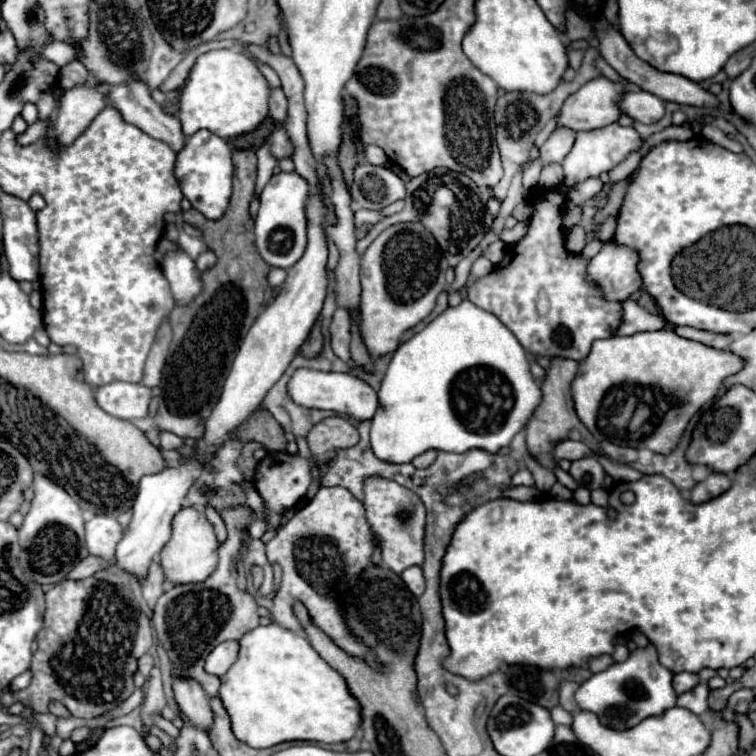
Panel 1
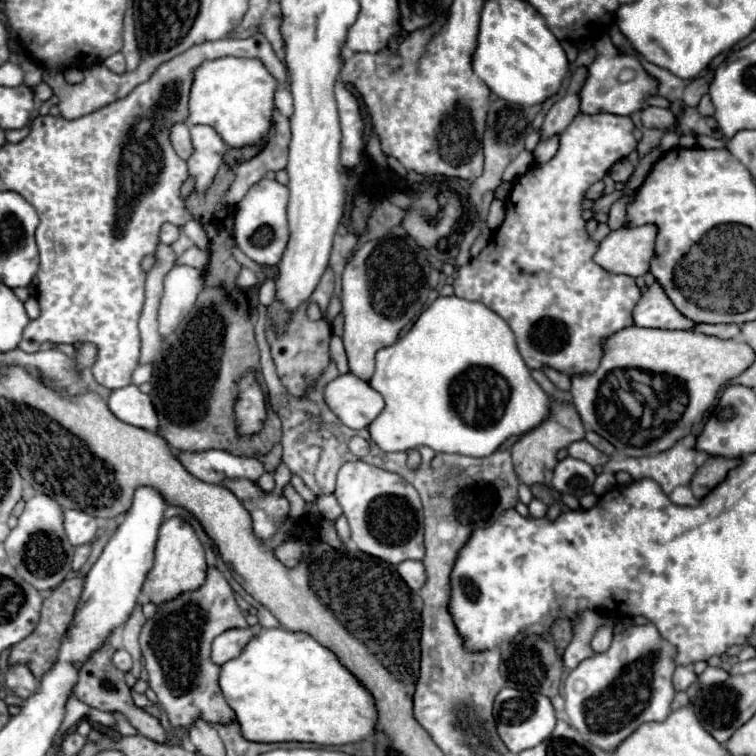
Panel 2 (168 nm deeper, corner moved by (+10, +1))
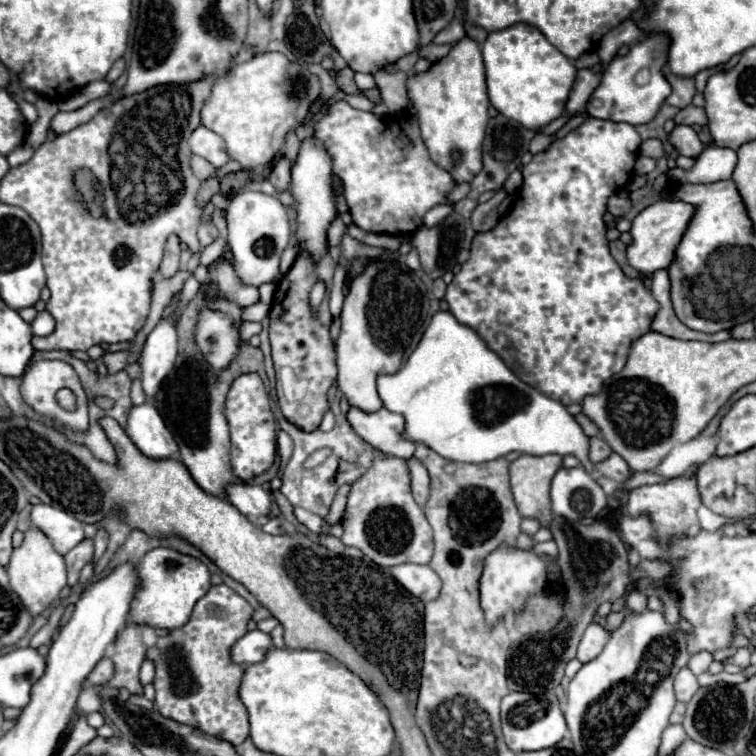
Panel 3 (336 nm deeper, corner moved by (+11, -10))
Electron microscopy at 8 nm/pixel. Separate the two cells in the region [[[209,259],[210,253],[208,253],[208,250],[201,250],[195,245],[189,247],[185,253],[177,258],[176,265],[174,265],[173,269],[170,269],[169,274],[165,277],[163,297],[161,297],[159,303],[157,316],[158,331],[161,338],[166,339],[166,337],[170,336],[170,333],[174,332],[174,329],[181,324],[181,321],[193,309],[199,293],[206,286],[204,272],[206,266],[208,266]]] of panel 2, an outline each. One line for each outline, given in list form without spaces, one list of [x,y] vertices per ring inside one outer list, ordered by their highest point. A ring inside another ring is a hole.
[[[194,245],[177,258],[176,265],[187,265],[205,272],[209,259],[210,253],[208,253],[208,250],[201,250],[198,246]]]
[[[174,265],[165,277],[157,316],[158,331],[166,339],[193,309],[205,287],[204,272],[187,265]]]

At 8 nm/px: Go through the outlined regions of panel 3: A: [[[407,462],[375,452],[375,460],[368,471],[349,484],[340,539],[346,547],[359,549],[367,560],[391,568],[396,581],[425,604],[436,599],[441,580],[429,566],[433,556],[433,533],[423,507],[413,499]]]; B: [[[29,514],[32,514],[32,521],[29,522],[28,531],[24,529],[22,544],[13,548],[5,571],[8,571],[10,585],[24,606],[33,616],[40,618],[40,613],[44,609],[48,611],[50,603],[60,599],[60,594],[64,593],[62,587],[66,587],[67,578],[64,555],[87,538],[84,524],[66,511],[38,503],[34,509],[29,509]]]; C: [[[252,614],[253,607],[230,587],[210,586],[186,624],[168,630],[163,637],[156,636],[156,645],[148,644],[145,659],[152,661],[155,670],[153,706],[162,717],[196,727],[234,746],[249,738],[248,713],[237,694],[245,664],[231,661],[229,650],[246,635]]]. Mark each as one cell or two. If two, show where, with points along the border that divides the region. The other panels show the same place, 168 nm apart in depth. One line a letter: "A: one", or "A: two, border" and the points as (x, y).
A: two, border (428, 565), (406, 562), (390, 567)
B: two, border (29, 525), (37, 526), (50, 540), (53, 547), (63, 556)
C: one

